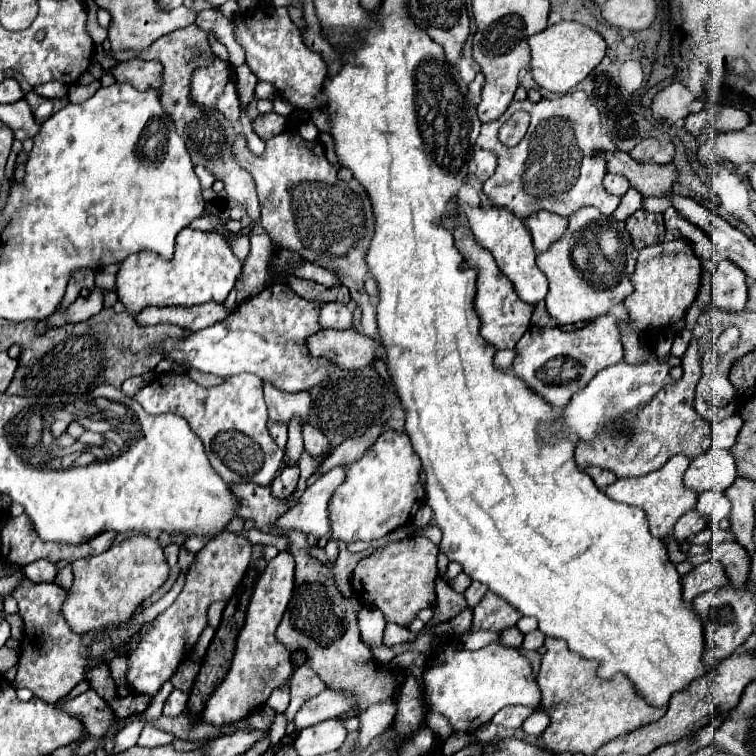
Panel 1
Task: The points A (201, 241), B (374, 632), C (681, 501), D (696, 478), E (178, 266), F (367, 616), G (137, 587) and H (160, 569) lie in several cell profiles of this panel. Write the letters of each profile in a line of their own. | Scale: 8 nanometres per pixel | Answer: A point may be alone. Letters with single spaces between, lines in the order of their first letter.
A E
B F
C
D
G H

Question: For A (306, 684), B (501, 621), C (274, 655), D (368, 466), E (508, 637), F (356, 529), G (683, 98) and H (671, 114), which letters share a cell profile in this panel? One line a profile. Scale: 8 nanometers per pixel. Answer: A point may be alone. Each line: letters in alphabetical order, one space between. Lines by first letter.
A
B
C
D F
E
G H

